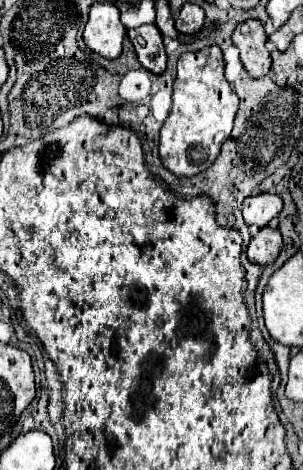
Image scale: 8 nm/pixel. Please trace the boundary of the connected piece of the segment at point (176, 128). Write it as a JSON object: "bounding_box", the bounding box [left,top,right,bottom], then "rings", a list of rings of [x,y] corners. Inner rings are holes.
{"bounding_box":[159,45,239,177],"rings":[[[217,45],[197,53],[183,53],[177,63],[173,85],[173,107],[161,127],[159,155],[163,165],[177,177],[203,173],[215,161],[223,141],[233,129],[233,117],[239,107],[239,97],[225,79],[225,61]]]}

